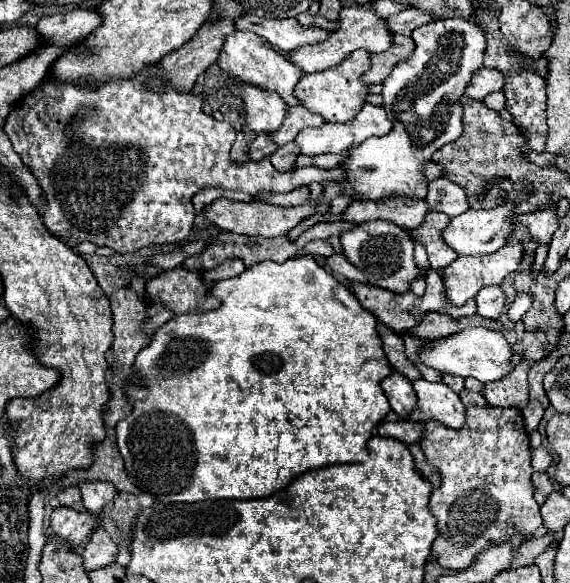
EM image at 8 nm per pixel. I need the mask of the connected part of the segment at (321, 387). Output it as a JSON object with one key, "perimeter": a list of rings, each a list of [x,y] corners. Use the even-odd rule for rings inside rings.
{"perimeter":[[[311,255],[293,257],[293,259],[285,261],[285,263],[265,261],[265,263],[247,267],[241,275],[215,283],[215,287],[213,287],[211,291],[213,291],[213,295],[215,295],[217,299],[221,299],[221,307],[219,307],[219,309],[207,311],[207,313],[201,313],[201,315],[177,315],[177,317],[173,317],[169,323],[165,323],[165,325],[155,333],[155,337],[151,339],[151,343],[149,343],[145,349],[141,349],[141,353],[137,355],[135,369],[137,369],[137,373],[141,375],[141,381],[143,381],[145,387],[141,387],[141,385],[129,385],[129,387],[127,387],[127,397],[129,397],[129,401],[133,403],[133,413],[131,413],[127,419],[119,421],[117,427],[115,427],[115,429],[117,429],[119,451],[121,451],[123,459],[125,459],[125,467],[127,467],[127,471],[129,471],[129,477],[133,479],[133,483],[135,483],[141,491],[159,497],[159,501],[163,501],[163,503],[177,503],[177,501],[195,503],[195,501],[207,501],[207,499],[259,499],[259,497],[269,497],[269,495],[273,495],[275,491],[285,489],[295,477],[299,477],[299,475],[303,475],[303,473],[307,473],[307,471],[311,471],[311,469],[321,469],[321,467],[325,467],[325,465],[335,465],[335,463],[361,463],[363,457],[367,455],[367,441],[369,441],[371,435],[373,435],[373,433],[371,433],[373,427],[377,427],[377,425],[383,421],[383,417],[391,411],[389,401],[387,401],[387,397],[385,397],[385,393],[383,393],[383,389],[381,389],[381,379],[385,379],[387,375],[391,375],[391,365],[389,365],[389,361],[385,359],[385,351],[383,351],[381,339],[379,339],[379,335],[377,335],[377,317],[375,317],[373,313],[369,313],[367,309],[363,309],[361,303],[357,301],[357,297],[355,297],[345,285],[341,285],[333,275],[329,275]],[[179,427],[185,427],[185,429],[189,431],[189,435],[191,435],[191,437],[189,437],[189,439],[191,439],[191,445],[187,445],[187,447],[191,447],[191,451],[181,445],[181,439],[179,439],[179,433],[177,433]]]}

